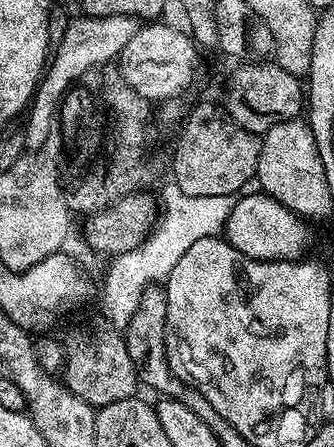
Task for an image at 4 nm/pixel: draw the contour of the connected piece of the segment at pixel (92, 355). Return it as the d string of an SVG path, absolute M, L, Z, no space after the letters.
M108 319L100 320L89 321L86 325L71 330L66 337L63 337L63 346L65 348L63 380L65 385L75 395L79 395L79 399L83 399L88 405L94 407L100 407L107 403L119 403L119 399L132 397L139 389L137 368L135 363L131 363L131 355L127 355L127 347L122 332L115 328L112 321Z

